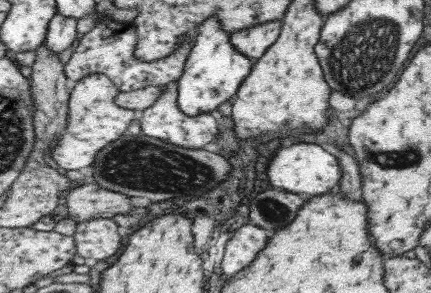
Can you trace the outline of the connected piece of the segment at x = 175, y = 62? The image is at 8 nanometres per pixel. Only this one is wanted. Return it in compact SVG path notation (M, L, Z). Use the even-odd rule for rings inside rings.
M101 16L94 27L87 33L78 36L71 57L63 63L65 77L72 82L79 81L81 77L103 73L117 86L119 92L136 91L150 85L166 85L176 81L183 71L184 61L189 53L192 37L187 35L181 39L179 47L157 61L137 61L133 57L133 48L137 42L135 25L130 22L115 22L108 17Z

